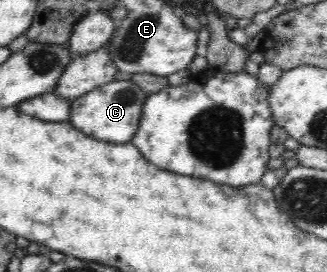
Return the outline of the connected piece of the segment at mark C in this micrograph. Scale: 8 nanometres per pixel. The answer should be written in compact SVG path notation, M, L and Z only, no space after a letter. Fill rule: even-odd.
M110 81L73 101L69 123L86 136L108 143L130 143L140 126L142 108L150 94L144 93L139 86L130 81Z

